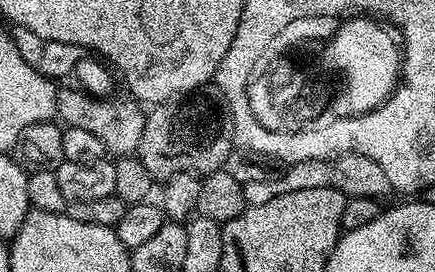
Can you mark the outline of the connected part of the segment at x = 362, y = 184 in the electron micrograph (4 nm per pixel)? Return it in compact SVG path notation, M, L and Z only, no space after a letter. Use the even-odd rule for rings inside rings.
M349 154L332 160L310 160L309 162L297 162L284 167L283 173L272 175L265 182L249 182L243 185L244 202L247 206L262 206L277 198L277 194L285 194L293 190L313 190L317 186L325 186L333 190L341 190L341 194L357 198L373 198L379 200L383 196L392 195L393 189L389 178L385 178L385 170L373 162L373 158L365 158L357 154Z

